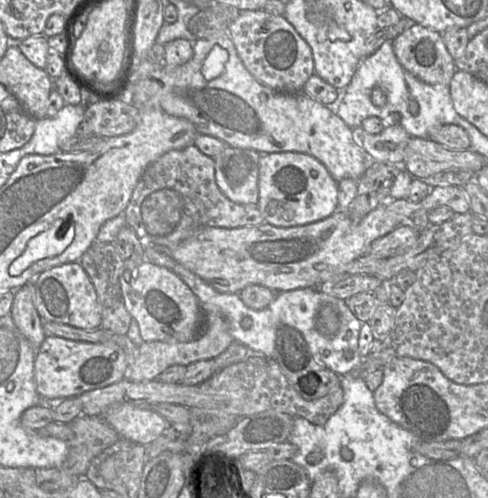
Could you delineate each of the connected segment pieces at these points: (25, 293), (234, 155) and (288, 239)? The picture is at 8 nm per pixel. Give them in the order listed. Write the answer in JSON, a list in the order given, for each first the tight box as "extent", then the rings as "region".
[{"extent":[10,283,46,351],"region":[[[33,283],[15,290],[10,315],[17,328],[37,351],[46,335],[43,331],[43,320],[34,306],[34,295]]]},{"extent":[214,145,260,204],"region":[[[228,145],[214,157],[215,180],[228,199],[238,204],[257,204],[260,157],[253,149]]]},{"extent":[169,203,410,293],"region":[[[383,203],[370,211],[359,224],[353,224],[347,211],[336,210],[323,220],[294,227],[277,227],[267,223],[237,228],[208,227],[181,242],[169,254],[220,293],[239,293],[248,285],[264,286],[274,292],[299,288],[328,288],[330,284],[347,275],[346,266],[367,254],[374,240],[385,236],[408,219],[410,218],[390,211],[386,203]]]}]

